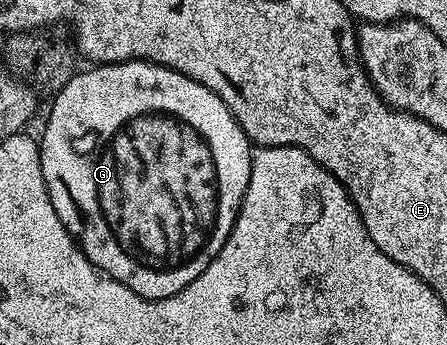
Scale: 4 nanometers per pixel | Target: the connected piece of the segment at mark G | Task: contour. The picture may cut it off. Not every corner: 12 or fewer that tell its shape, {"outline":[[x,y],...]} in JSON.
{"outline":[[151,60],[88,66],[38,143],[54,214],[147,300],[222,250],[254,148]]}

